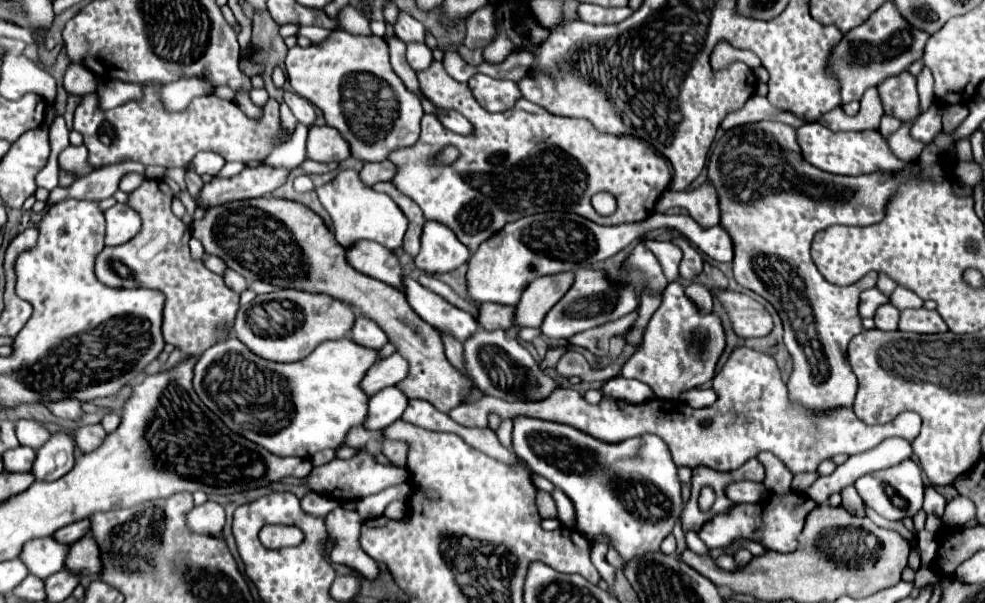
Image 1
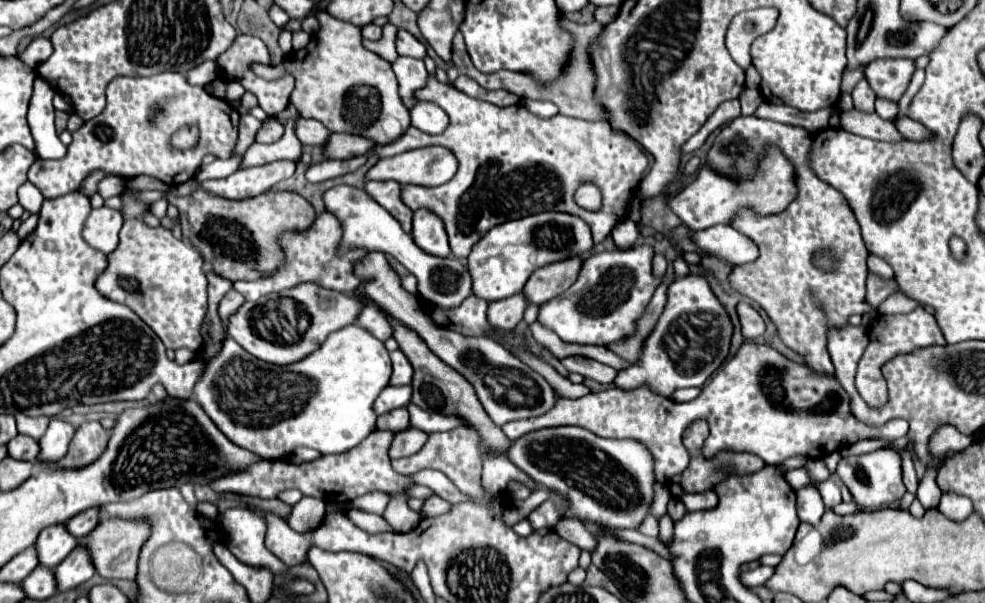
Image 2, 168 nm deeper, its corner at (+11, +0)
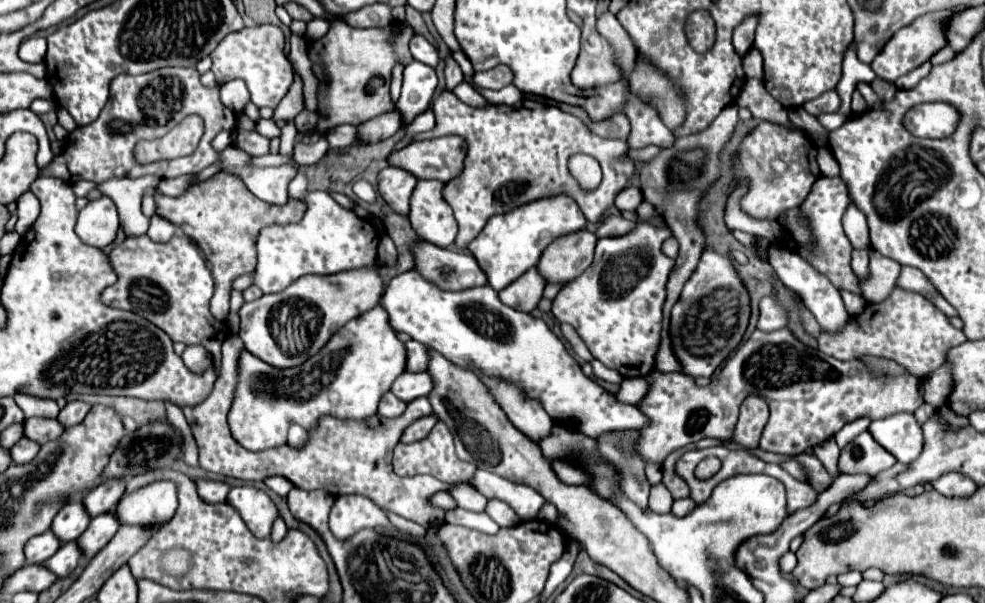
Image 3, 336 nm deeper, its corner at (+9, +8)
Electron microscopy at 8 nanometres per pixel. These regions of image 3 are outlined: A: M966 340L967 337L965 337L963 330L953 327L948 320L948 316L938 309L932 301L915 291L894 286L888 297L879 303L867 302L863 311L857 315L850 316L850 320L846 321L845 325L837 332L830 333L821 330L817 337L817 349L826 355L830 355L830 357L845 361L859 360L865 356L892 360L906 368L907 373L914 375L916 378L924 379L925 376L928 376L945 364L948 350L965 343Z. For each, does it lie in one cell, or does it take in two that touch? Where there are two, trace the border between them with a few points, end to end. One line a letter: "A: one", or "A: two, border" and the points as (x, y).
A: one

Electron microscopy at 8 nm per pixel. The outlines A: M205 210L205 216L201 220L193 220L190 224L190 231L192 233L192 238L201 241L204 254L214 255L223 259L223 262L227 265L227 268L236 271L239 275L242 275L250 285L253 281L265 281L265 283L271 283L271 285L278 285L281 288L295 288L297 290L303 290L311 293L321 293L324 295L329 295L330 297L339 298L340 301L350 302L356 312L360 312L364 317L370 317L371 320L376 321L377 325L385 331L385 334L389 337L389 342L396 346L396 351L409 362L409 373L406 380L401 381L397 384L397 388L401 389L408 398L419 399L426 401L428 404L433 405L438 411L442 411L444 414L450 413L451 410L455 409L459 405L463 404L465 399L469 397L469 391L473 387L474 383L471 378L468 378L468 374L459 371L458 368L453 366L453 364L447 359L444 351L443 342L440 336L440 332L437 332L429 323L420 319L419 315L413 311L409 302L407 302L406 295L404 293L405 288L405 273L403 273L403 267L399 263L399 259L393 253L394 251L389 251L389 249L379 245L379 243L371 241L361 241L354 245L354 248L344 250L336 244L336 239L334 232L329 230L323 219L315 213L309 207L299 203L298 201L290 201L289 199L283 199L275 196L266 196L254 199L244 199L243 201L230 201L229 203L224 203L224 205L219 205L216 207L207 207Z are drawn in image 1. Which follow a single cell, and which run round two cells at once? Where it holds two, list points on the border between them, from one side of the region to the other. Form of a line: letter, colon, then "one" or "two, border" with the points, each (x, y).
A: two, border (345, 251), (346, 260), (356, 270), (381, 280), (403, 292)

